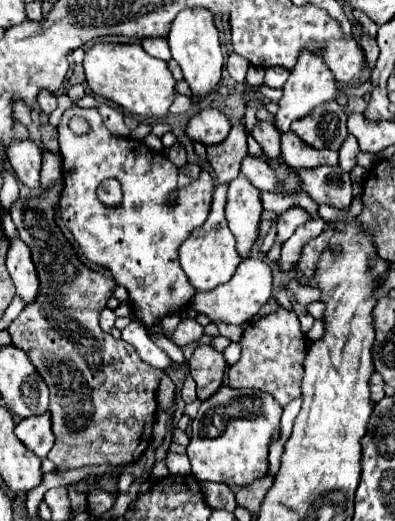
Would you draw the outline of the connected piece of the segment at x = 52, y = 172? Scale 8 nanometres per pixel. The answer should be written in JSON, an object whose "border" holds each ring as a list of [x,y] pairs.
{"border":[[[44,152],[42,158],[42,174],[40,174],[40,182],[42,188],[50,188],[56,186],[56,182],[62,182],[62,166],[60,166],[60,156]]]}

